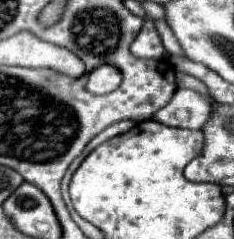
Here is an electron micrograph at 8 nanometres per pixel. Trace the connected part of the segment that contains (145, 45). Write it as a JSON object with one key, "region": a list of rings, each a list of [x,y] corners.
{"region":[[[150,17],[144,21],[142,31],[134,39],[130,51],[136,57],[142,57],[142,59],[162,59],[162,57],[166,57],[166,49],[162,45],[162,39],[160,39],[160,35],[156,31],[156,25],[154,25],[154,21]]]}

